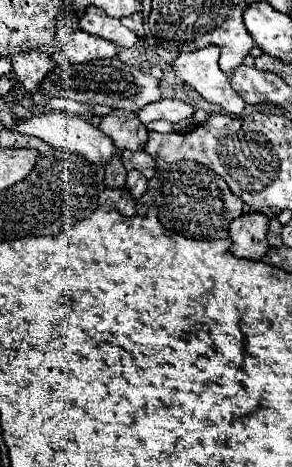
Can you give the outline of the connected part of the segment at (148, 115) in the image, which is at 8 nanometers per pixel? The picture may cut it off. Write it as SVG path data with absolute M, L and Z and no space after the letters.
M160 99L156 103L150 103L146 105L140 113L138 113L138 119L148 125L152 121L158 121L158 119L166 119L166 121L172 121L172 123L178 123L182 119L188 119L192 117L194 109L190 103L184 103L184 101L176 101L176 99Z

